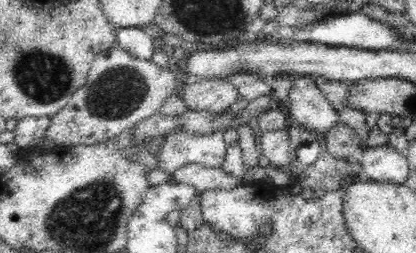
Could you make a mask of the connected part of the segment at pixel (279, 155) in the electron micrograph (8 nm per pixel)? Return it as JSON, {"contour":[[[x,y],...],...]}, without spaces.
{"contour":[[[281,128],[280,130],[258,132],[258,144],[262,150],[262,155],[269,160],[269,164],[284,168],[290,164],[290,146],[291,140],[288,130]]]}

